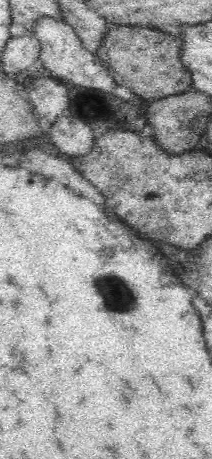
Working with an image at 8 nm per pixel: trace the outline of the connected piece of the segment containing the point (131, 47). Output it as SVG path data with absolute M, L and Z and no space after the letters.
M110 25L105 33L102 51L98 51L97 55L103 57L103 62L118 86L131 90L144 99L157 100L192 88L192 76L181 55L184 41L186 40L181 35L166 30Z

